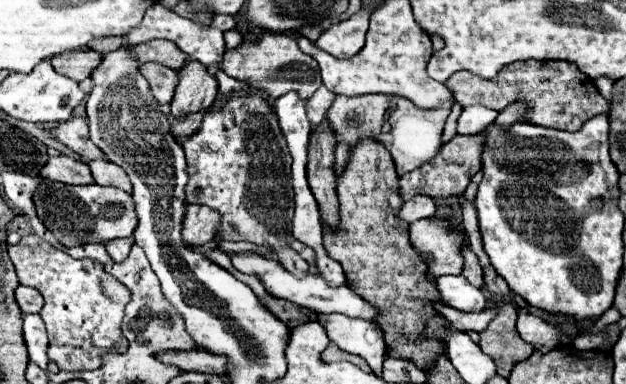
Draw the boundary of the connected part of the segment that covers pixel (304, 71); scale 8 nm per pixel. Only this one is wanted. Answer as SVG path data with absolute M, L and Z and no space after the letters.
M265 31L259 39L251 43L249 41L241 43L239 47L225 53L223 61L219 63L219 69L233 79L245 81L247 85L255 87L257 91L261 91L271 99L277 99L289 91L295 91L303 101L307 101L309 95L313 95L323 85L317 61L307 53L303 53L297 47L295 37L287 33Z

